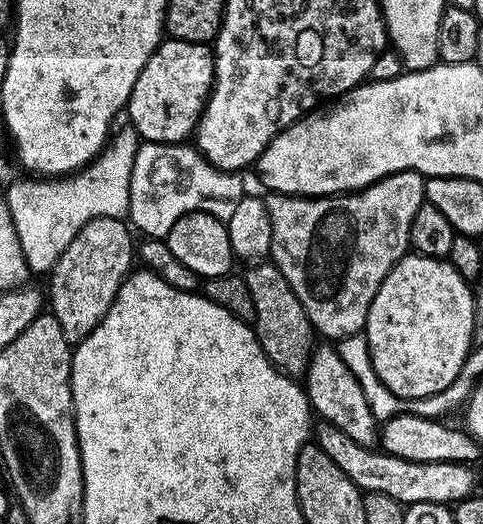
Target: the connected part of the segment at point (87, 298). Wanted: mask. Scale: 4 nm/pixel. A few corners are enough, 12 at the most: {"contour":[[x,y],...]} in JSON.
{"contour":[[91,218],[49,272],[49,310],[77,344],[132,273],[133,230]]}

